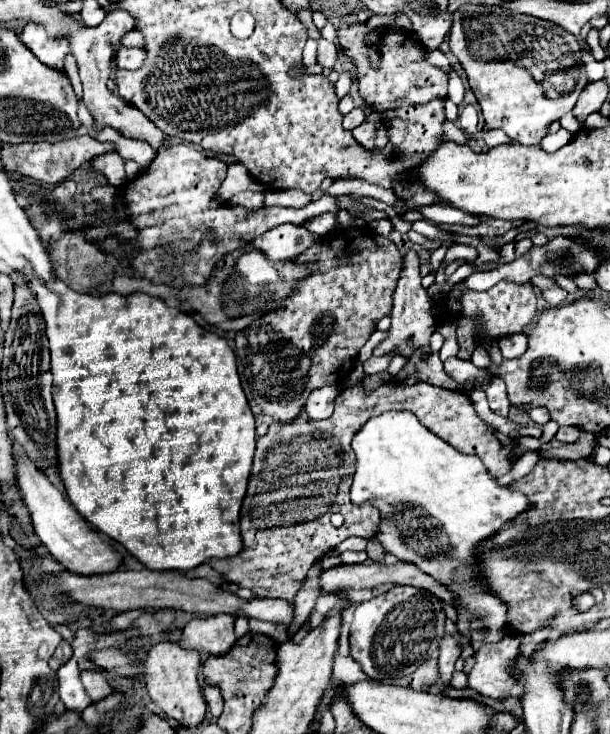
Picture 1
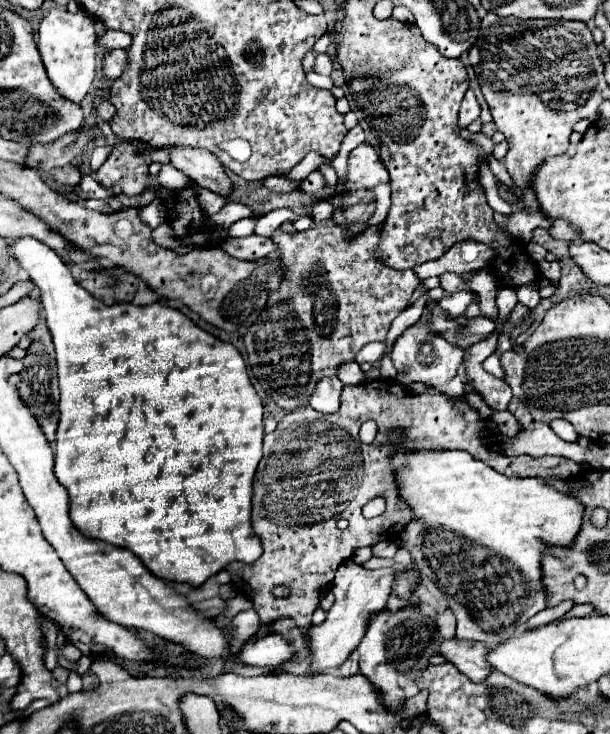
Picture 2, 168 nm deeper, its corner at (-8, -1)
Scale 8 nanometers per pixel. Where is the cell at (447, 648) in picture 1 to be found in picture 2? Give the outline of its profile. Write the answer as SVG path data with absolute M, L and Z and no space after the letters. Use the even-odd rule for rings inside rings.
M393 428L389 430L387 436L387 446L391 450L389 462L393 466L393 478L397 484L397 494L399 498L403 498L411 512L415 514L415 518L403 528L403 536L401 536L401 544L399 548L409 550L411 560L415 562L417 570L429 578L431 582L435 582L439 586L439 590L445 594L447 604L451 608L451 612L457 618L457 640L479 640L479 642L487 642L489 646L497 646L499 642L511 640L513 636L519 636L525 628L525 622L537 614L539 610L545 608L545 592L541 586L541 552L545 548L545 544L555 544L555 546L569 546L573 542L573 538L579 532L581 526L581 514L583 514L583 506L569 494L557 492L549 486L545 486L545 482L541 478L517 478L511 476L507 478L505 474L495 472L493 468L489 468L485 462L473 458L469 452L461 452L461 450L407 450L405 448L405 432L401 428Z

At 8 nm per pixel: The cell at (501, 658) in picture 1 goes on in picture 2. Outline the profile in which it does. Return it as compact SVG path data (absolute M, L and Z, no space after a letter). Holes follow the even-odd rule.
M441 642L439 646L439 654L443 654L449 662L453 662L465 676L469 676L473 682L481 682L487 680L489 672L493 672L493 668L487 662L487 654L491 648L487 648L485 644L477 644L477 642Z

